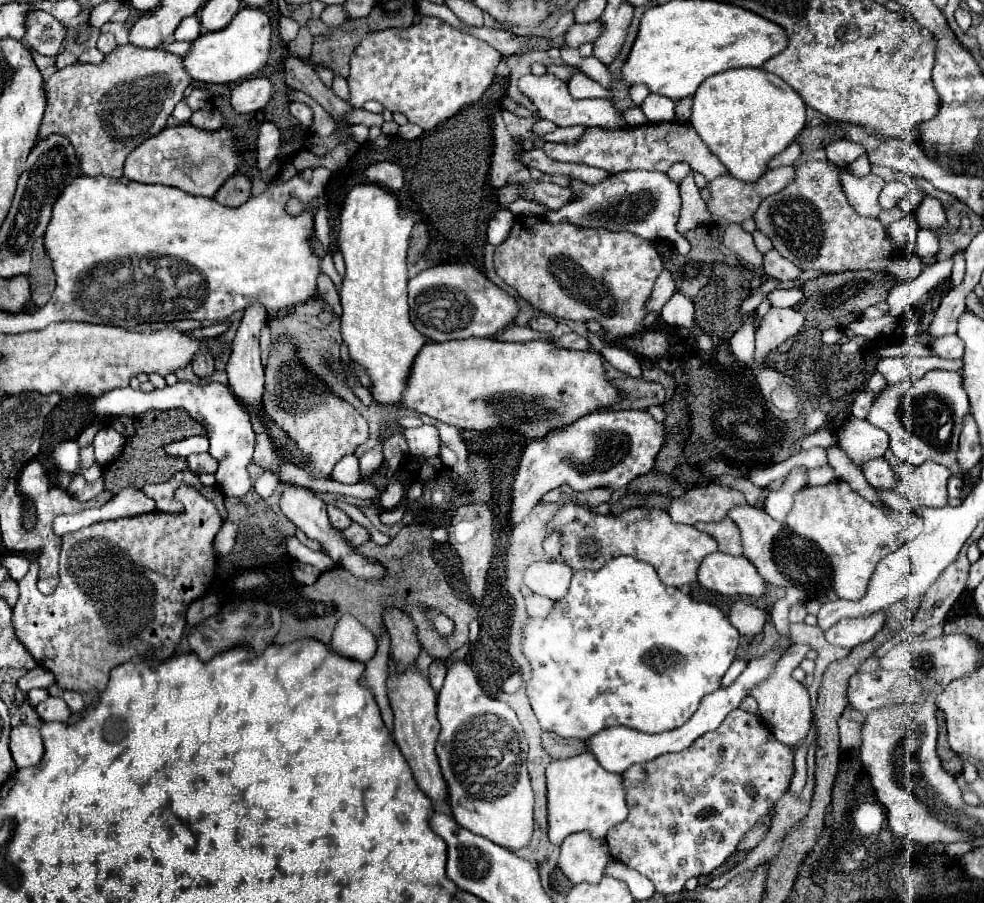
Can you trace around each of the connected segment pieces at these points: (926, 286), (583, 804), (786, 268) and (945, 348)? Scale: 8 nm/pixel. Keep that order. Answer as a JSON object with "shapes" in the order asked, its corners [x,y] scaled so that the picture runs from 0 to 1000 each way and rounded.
{"shapes":[[[[967,288],[951,290],[945,297],[941,297],[931,310],[925,310],[921,315],[909,317],[909,323],[902,326],[902,348],[907,352],[913,352],[919,343],[933,337],[955,310],[963,308],[967,301]]],[[[593,833],[575,842],[561,842],[555,850],[557,864],[557,928],[561,935],[571,935],[577,924],[598,919],[606,928],[614,928],[616,921],[634,910],[638,904],[636,873],[632,857],[616,855],[604,835]]],[[[783,277],[776,281],[774,295],[776,295],[778,306],[787,308],[787,310],[805,310],[815,303],[815,299],[811,295],[807,295],[803,288],[793,283],[789,277]]],[[[963,370],[963,372],[953,374],[947,381],[947,388],[949,388],[949,392],[953,392],[957,396],[978,396],[980,394],[980,379],[976,377],[974,370]]]]}

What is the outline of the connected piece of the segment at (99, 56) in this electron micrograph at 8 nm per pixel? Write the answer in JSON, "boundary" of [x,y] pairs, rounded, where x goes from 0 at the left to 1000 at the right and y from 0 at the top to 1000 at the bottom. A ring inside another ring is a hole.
{"boundary":[[[92,53],[86,56],[79,64],[81,70],[102,71],[106,66],[106,61],[98,53]]]}

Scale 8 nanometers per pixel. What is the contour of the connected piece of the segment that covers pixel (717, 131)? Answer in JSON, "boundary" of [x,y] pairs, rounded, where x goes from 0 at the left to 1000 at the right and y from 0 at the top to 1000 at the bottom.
{"boundary":[[[750,75],[715,89],[705,104],[701,137],[713,157],[754,202],[768,202],[780,190],[780,179],[807,157],[819,137],[819,117],[813,106],[787,82],[774,75]]]}

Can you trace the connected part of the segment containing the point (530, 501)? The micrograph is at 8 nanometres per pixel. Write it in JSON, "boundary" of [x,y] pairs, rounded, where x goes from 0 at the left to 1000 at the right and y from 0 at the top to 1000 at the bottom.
{"boundary":[[[657,454],[602,456],[569,478],[559,478],[553,483],[553,487],[537,489],[520,536],[518,580],[524,583],[555,545],[571,536],[579,536],[583,543],[610,538],[628,543],[640,536],[644,529],[665,518],[667,505],[675,489],[675,467],[667,467]]]}

